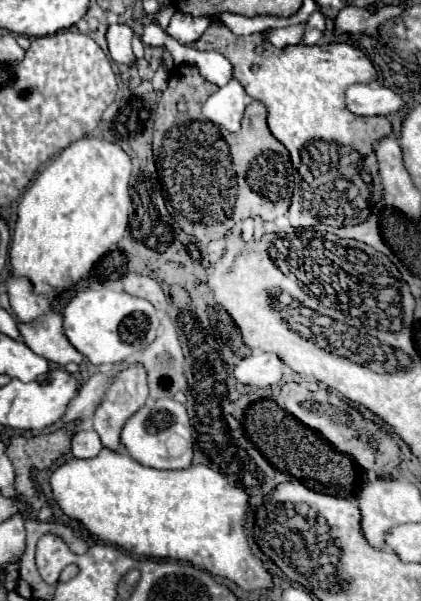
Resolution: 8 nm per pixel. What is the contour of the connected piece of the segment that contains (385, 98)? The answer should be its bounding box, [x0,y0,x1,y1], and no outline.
[346,83,404,117]

